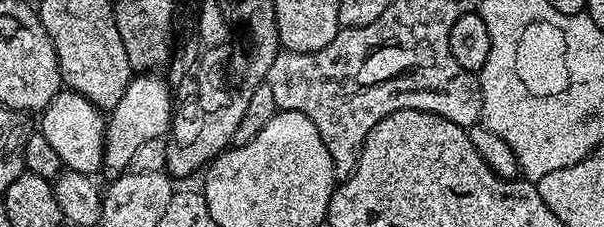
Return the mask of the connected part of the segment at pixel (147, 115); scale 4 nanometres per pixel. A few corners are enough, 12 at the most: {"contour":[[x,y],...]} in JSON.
{"contour":[[141,72],[105,122],[104,173],[129,170],[146,140],[165,138],[174,95]]}

